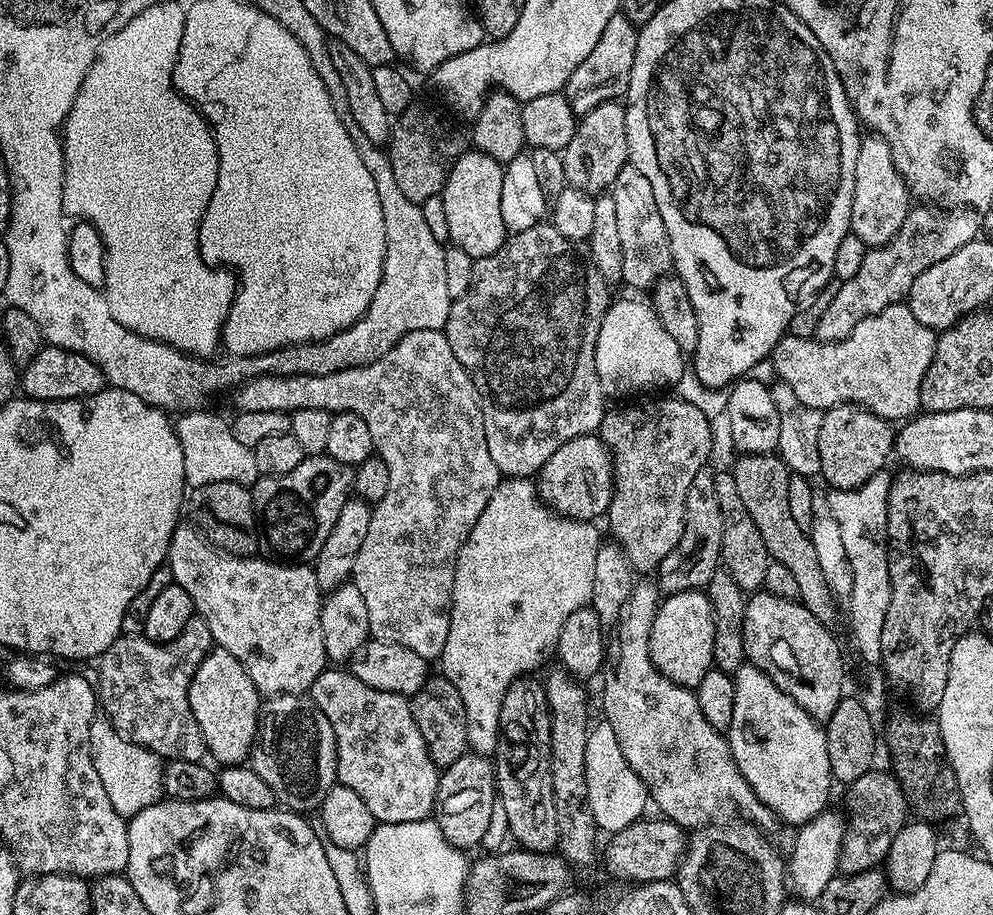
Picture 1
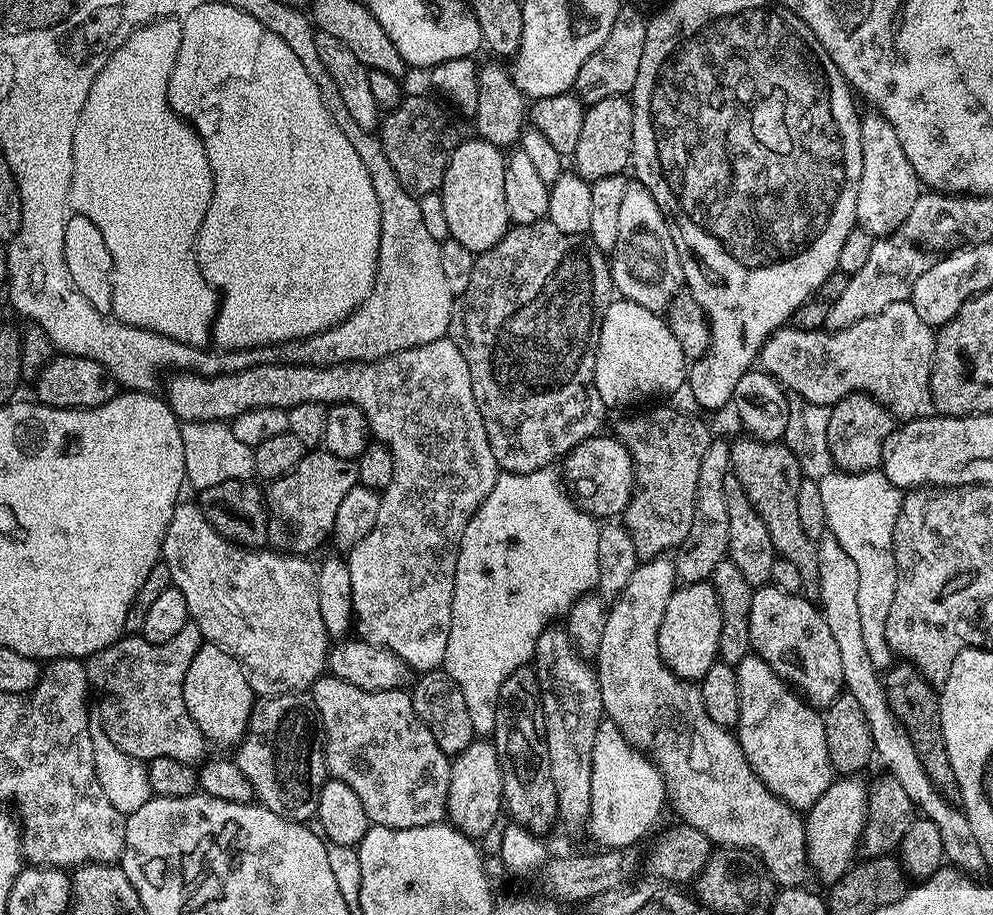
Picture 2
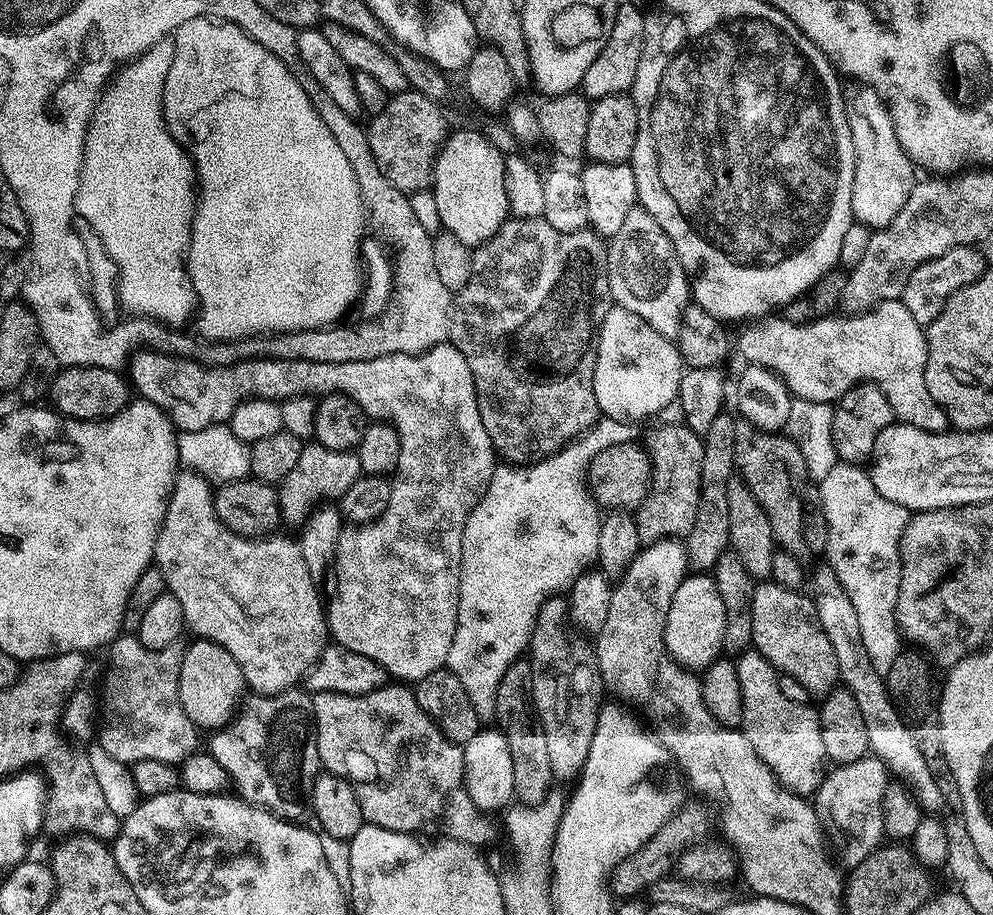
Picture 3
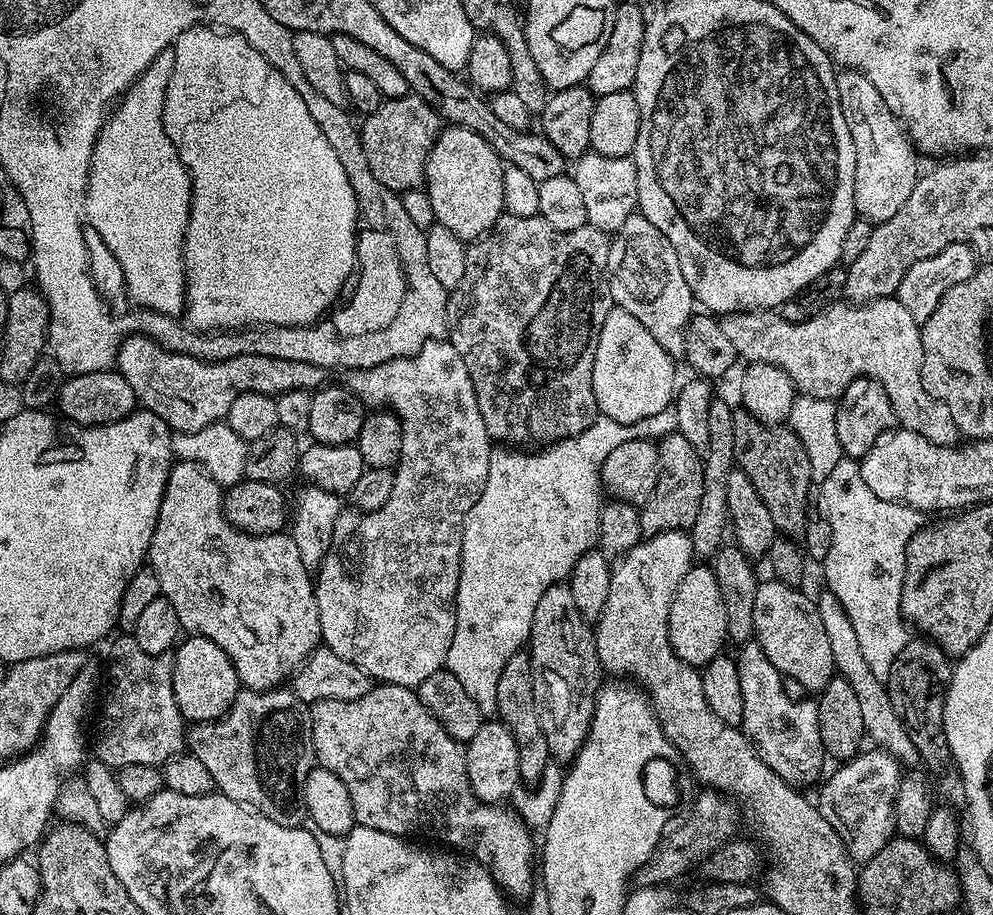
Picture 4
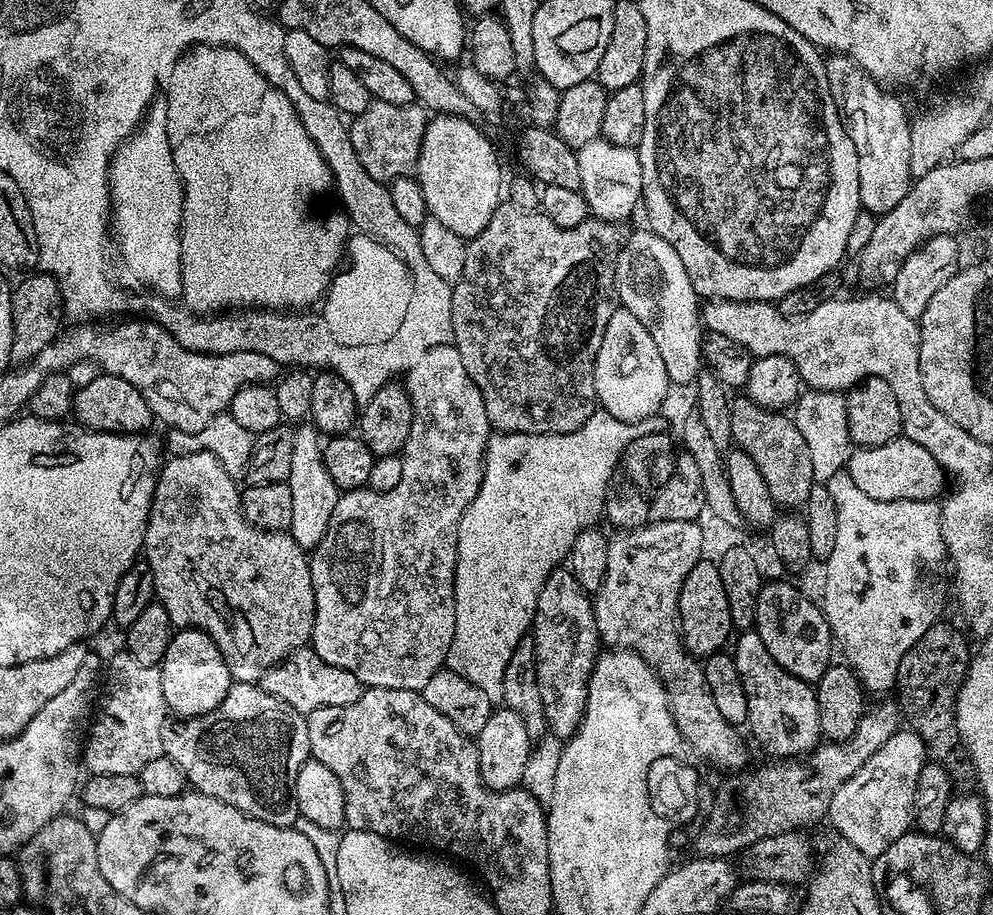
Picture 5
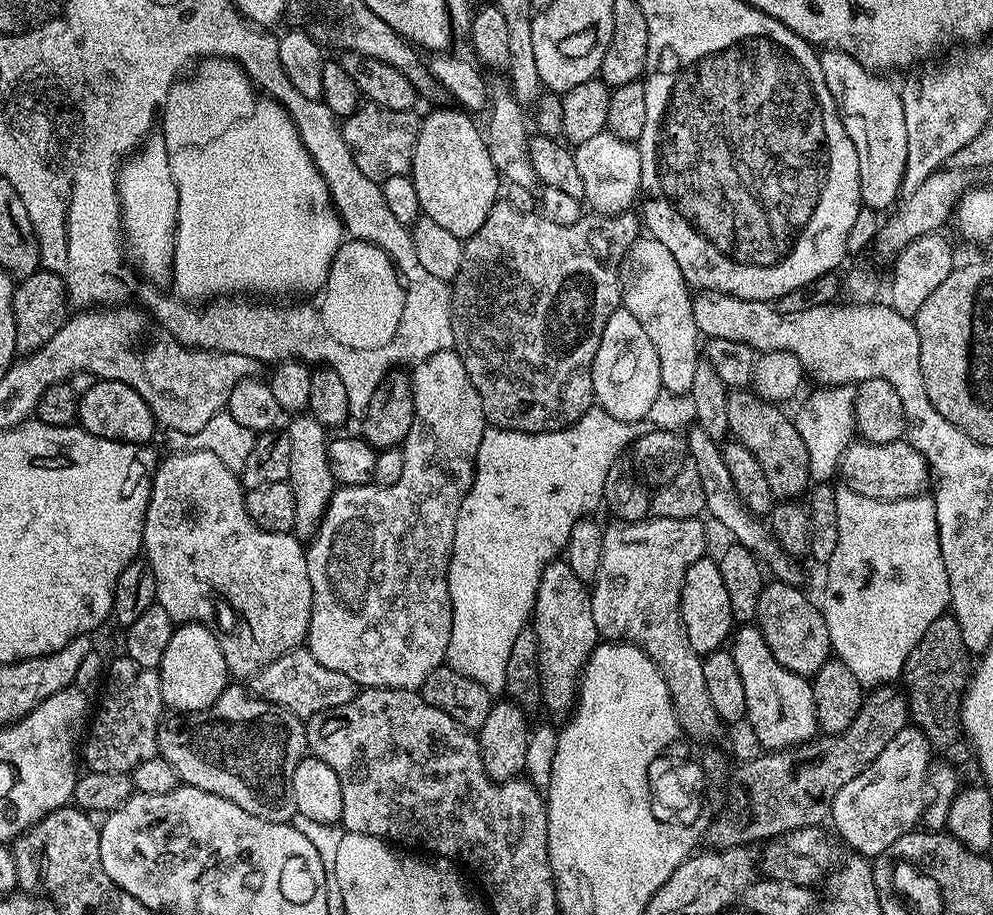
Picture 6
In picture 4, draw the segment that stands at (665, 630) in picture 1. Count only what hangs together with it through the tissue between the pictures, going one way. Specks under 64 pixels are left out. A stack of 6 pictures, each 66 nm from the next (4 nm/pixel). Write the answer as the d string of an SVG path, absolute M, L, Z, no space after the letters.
M693 566L686 578L678 582L674 602L670 602L668 633L674 654L697 670L703 669L704 665L725 651L724 644L728 640L726 602L722 602L722 590L718 590L718 578L711 567Z

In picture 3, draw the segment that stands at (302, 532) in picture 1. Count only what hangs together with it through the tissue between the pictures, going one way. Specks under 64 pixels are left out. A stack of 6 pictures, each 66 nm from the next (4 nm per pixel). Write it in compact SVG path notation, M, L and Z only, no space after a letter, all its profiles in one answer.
M305 443L302 454L298 454L294 470L290 470L290 474L286 474L286 478L278 485L281 521L285 525L303 525L318 508L339 501L340 496L346 494L346 490L350 490L350 486L354 486L361 475L355 451L326 450L326 446L321 444Z

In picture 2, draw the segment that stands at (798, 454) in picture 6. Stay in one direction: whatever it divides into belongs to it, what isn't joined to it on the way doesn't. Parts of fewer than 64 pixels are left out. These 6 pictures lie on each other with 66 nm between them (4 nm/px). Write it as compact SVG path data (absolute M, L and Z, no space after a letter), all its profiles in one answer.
M740 434L736 441L733 439L730 447L732 449L731 475L736 476L738 482L742 482L742 490L746 494L746 498L750 498L754 510L758 510L762 522L766 524L766 531L770 534L770 542L774 542L774 550L777 557L790 562L800 571L803 595L809 598L819 597L820 583L818 582L818 554L816 553L816 546L813 540L806 538L806 530L802 530L798 519L796 488L800 485L802 479L798 460L794 458L794 454L784 443L774 440L756 440L753 436L747 434Z

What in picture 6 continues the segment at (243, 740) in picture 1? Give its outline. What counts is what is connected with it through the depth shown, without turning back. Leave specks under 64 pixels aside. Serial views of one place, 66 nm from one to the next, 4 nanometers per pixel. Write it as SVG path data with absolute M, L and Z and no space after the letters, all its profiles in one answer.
M184 622L173 627L166 652L159 666L160 698L173 713L187 714L206 710L224 692L230 683L221 637L215 636L204 622Z

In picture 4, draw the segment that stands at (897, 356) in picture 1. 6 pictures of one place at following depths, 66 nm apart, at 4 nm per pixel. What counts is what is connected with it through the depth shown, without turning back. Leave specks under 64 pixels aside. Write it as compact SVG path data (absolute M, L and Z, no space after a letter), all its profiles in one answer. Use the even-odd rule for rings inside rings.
M895 298L872 300L869 304L855 306L847 302L836 302L809 320L797 324L788 322L776 310L733 312L725 315L720 320L720 325L726 338L734 342L734 350L741 361L778 366L791 378L797 393L836 400L846 390L846 386L850 386L850 382L854 382L860 376L869 376L882 382L882 390L889 392L890 406L894 410L895 423L899 427L914 434L922 434L935 444L952 446L957 443L958 433L956 424L950 418L950 410L946 410L946 406L930 398L930 394L926 394L926 386L922 386L920 325L914 322L914 318L910 318L906 306L902 306ZM900 392L916 392L916 400L912 396L903 396Z

